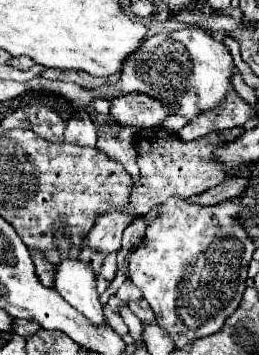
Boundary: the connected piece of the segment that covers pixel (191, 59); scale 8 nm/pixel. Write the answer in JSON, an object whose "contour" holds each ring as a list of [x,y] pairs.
{"contour":[[[185,28],[185,30],[157,34],[153,38],[147,38],[141,44],[141,48],[137,52],[133,52],[131,58],[127,58],[123,62],[117,82],[107,82],[93,90],[87,90],[75,82],[61,82],[61,80],[53,82],[53,80],[45,80],[45,78],[35,78],[27,86],[33,90],[57,92],[63,98],[85,108],[89,114],[93,112],[91,104],[97,98],[111,100],[111,98],[139,92],[139,94],[147,94],[151,98],[159,100],[167,108],[177,106],[173,110],[173,114],[183,116],[187,122],[191,122],[195,116],[215,110],[223,104],[229,90],[233,88],[233,84],[231,84],[233,68],[235,68],[233,58],[223,42],[215,40],[211,34],[207,34],[203,30]]]}

